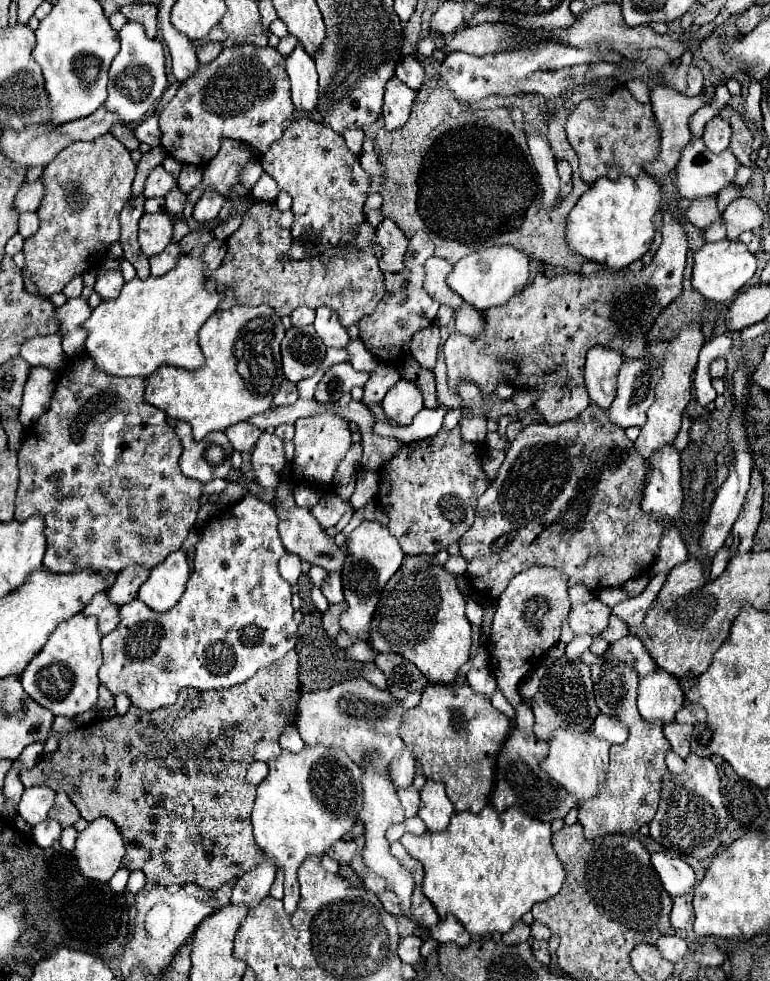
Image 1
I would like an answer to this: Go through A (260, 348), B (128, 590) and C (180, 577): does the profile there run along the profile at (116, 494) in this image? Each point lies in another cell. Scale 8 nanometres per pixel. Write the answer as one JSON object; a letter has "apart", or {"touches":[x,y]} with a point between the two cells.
{"A":{"touches":[150,403]},"B":{"touches":[134,565]},"C":{"touches":[165,558]}}

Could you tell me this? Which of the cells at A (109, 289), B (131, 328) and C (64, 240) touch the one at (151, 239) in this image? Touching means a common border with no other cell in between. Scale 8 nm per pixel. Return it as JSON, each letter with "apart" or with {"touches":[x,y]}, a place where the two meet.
{"A":"apart","B":"apart","C":"apart"}

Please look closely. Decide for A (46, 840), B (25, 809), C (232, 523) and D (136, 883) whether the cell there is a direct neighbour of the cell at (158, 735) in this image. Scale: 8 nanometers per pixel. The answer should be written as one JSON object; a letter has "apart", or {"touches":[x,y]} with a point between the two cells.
{"A":"apart","B":{"touches":[42,784]},"C":{"touches":[210,689]},"D":{"touches":[142,872]}}

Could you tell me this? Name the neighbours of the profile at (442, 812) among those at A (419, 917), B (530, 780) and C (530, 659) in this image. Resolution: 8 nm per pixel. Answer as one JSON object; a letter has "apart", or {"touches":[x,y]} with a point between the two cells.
{"A":"apart","B":"apart","C":"apart"}

